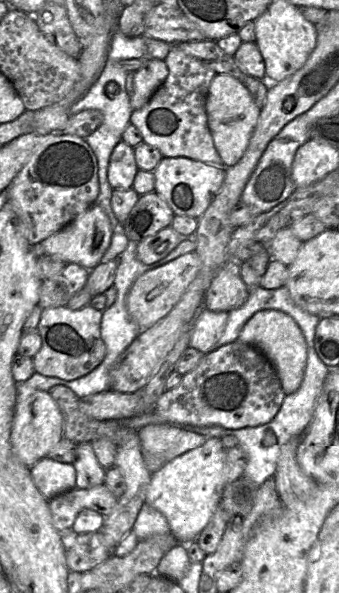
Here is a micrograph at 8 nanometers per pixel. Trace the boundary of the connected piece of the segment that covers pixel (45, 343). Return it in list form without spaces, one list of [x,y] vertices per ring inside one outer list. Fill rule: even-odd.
[[[89,304],[78,310],[67,307],[43,309],[37,330],[42,346],[33,357],[34,370],[45,376],[74,380],[89,374],[104,359],[105,344],[101,338],[103,311]]]

